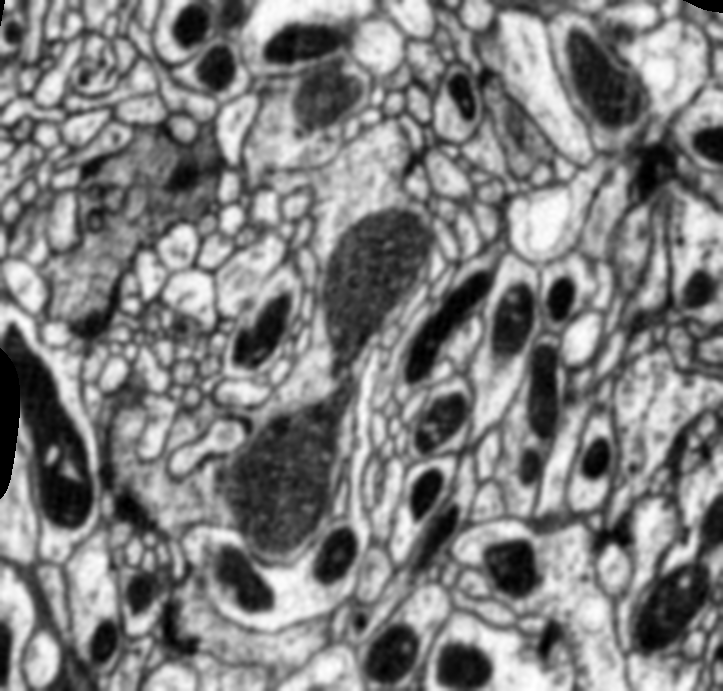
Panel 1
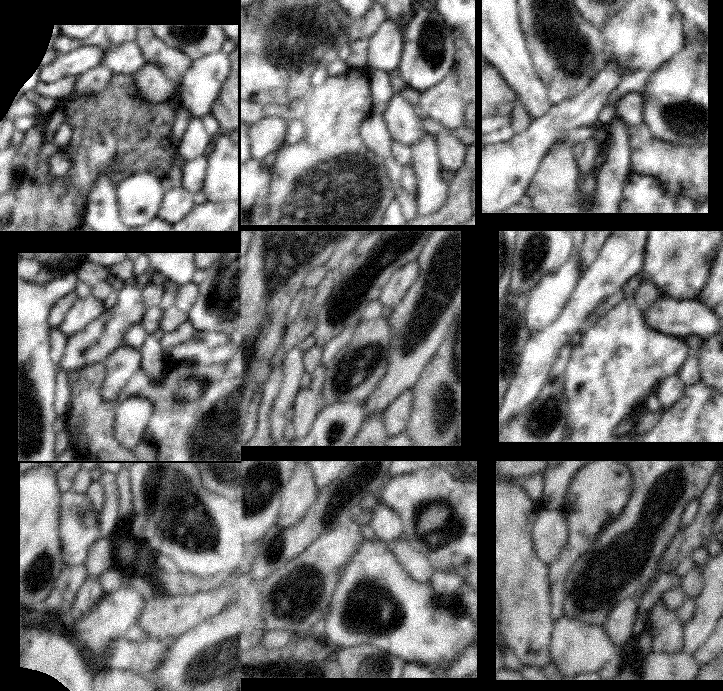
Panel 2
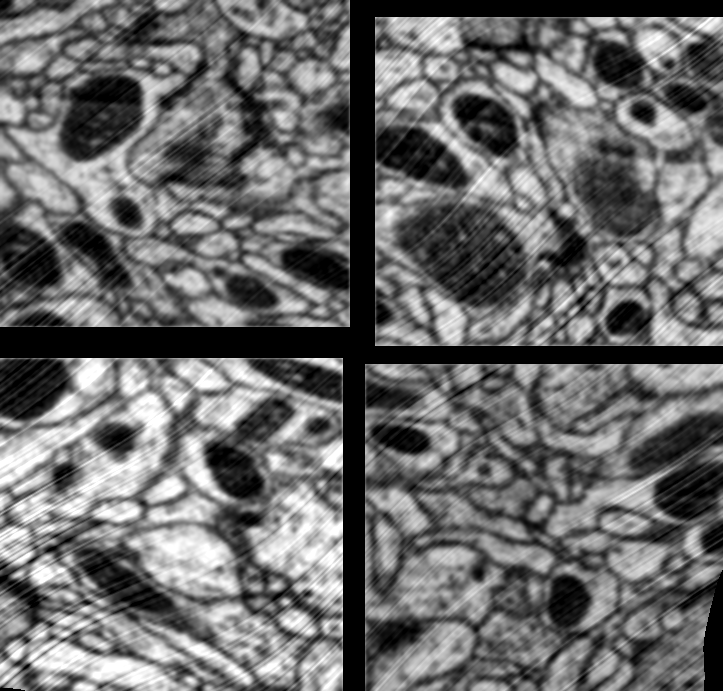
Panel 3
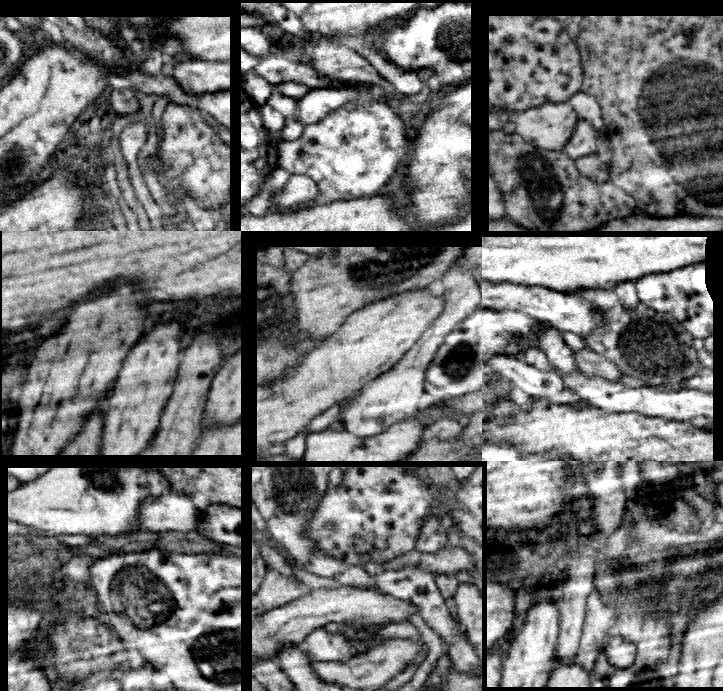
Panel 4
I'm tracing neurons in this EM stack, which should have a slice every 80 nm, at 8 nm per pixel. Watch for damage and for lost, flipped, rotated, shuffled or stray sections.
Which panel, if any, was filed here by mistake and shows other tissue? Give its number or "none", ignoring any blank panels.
4

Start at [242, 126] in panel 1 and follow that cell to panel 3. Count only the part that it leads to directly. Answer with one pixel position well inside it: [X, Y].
[579, 93]

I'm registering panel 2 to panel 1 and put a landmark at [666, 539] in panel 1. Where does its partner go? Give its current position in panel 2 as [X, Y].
[610, 508]

